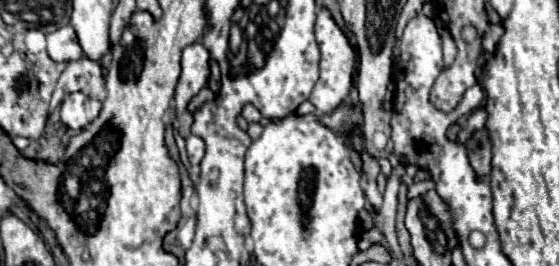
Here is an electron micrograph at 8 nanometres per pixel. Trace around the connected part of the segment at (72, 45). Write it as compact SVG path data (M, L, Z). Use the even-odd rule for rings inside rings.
M63 26L53 34L47 34L47 54L55 62L71 62L83 56L83 48L71 26Z

